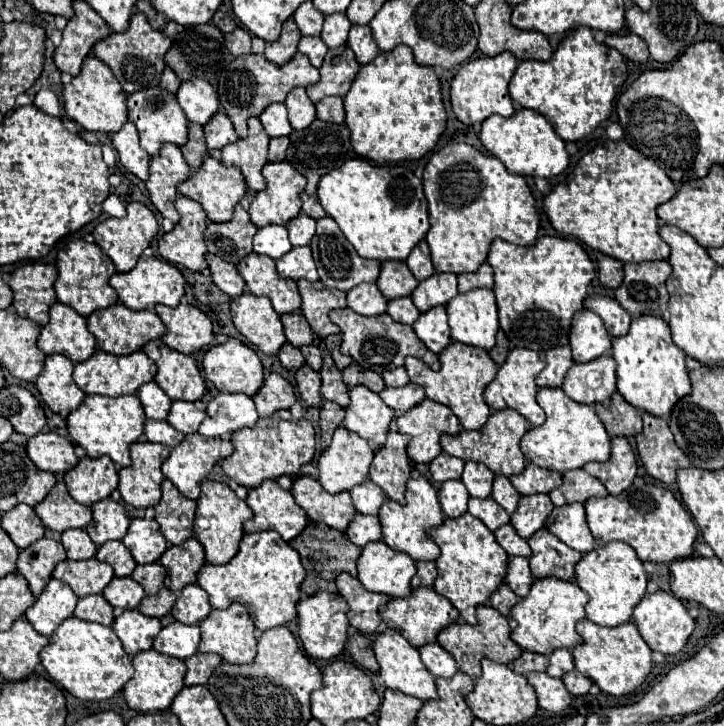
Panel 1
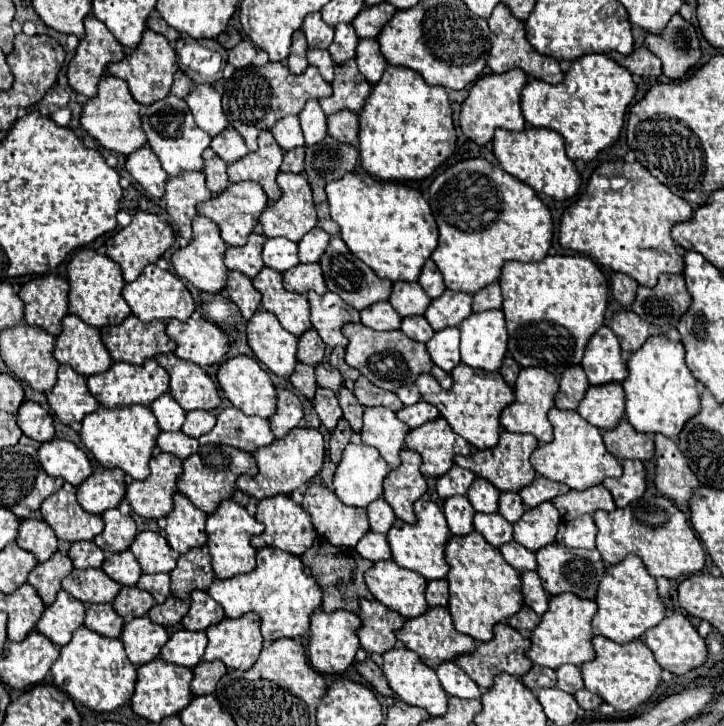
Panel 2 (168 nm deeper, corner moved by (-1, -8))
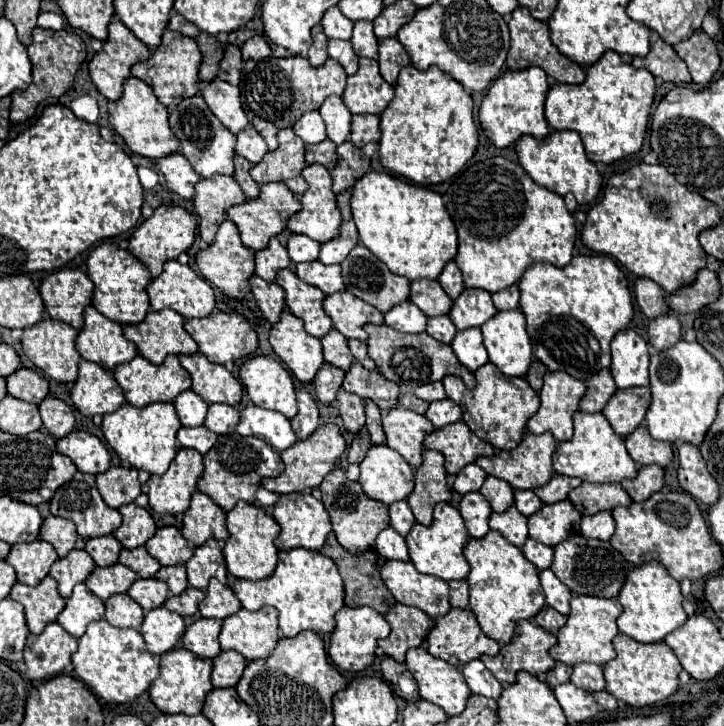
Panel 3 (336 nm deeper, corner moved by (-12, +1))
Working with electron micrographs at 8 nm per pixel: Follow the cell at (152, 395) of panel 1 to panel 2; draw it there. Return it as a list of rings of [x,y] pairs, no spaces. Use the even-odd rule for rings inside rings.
[[[163,393],[161,397],[157,397],[151,403],[151,411],[157,417],[161,431],[179,431],[185,421],[185,411],[169,393]]]

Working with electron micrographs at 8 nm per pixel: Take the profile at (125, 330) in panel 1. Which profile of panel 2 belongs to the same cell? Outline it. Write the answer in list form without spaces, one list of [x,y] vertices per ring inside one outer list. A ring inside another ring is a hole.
[[[129,315],[121,325],[99,329],[101,339],[113,361],[139,365],[159,353],[171,353],[177,345],[167,337],[163,321],[143,323]]]

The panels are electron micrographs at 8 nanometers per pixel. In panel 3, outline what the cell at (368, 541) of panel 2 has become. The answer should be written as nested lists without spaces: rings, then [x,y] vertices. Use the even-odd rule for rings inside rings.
[[[386,528],[384,532],[380,532],[380,536],[376,538],[376,550],[380,552],[380,556],[388,560],[402,560],[402,562],[410,560],[406,540],[394,528]]]

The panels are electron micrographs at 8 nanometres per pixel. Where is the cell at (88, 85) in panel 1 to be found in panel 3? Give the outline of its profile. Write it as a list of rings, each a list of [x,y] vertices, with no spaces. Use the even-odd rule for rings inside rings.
[[[132,76],[128,82],[124,82],[124,96],[110,104],[108,122],[124,138],[128,148],[140,156],[158,160],[162,156],[180,152],[180,140],[174,136],[168,124],[168,108],[156,100],[152,88],[148,88],[148,84],[144,84],[140,78]]]

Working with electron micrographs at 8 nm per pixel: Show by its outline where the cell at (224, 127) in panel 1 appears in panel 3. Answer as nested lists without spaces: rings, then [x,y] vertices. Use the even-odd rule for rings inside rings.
[[[248,126],[244,132],[240,132],[240,136],[236,136],[238,138],[238,142],[236,142],[236,152],[240,154],[240,156],[244,156],[248,162],[252,162],[252,164],[258,164],[262,158],[264,158],[264,154],[268,152],[268,148],[266,148],[266,142],[262,140],[262,136],[252,128],[252,126]]]

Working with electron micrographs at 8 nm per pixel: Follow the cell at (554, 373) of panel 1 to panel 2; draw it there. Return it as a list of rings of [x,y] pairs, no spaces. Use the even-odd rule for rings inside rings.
[[[573,365],[561,373],[559,391],[555,393],[555,407],[559,409],[575,409],[577,401],[581,401],[585,389],[589,387],[585,371],[581,365]]]

